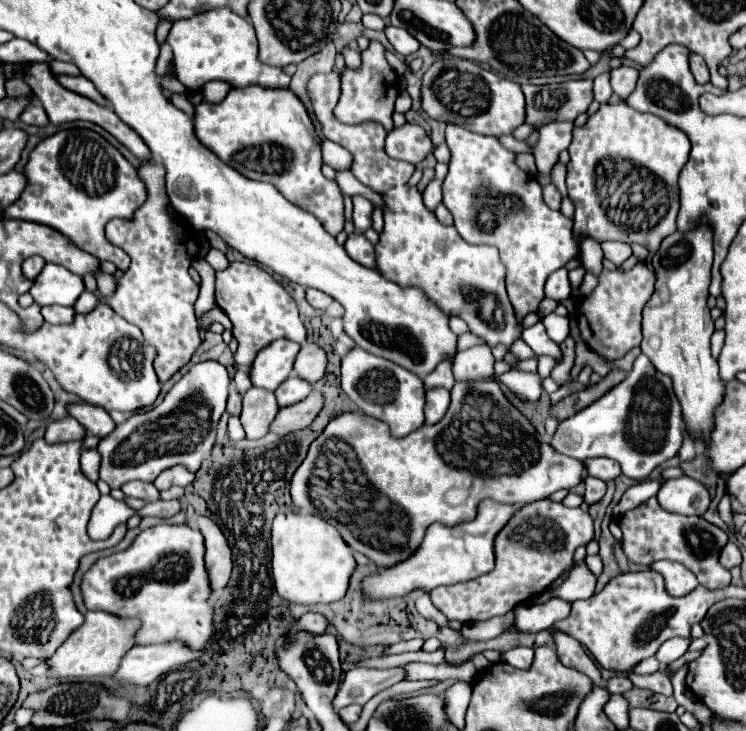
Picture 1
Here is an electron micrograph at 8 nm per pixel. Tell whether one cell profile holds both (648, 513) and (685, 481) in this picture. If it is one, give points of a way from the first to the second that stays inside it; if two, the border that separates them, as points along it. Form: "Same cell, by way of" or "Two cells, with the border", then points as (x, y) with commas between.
Two cells, with the border (659, 504), (665, 510), (667, 510), (667, 512), (689, 516), (697, 515), (703, 517)

